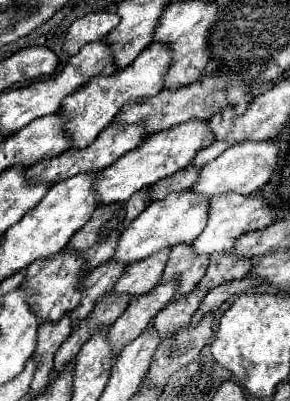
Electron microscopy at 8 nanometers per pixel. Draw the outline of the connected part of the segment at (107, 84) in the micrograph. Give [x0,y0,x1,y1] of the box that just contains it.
[61,41,173,149]

